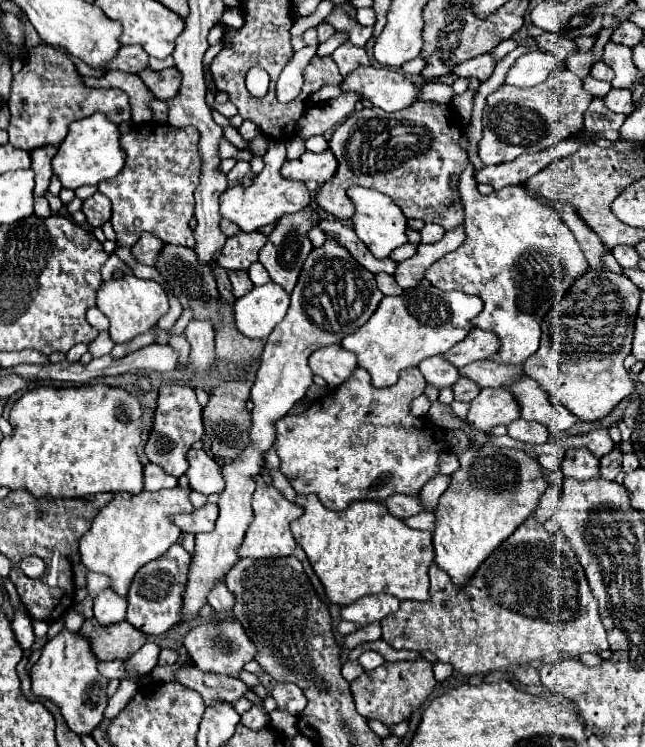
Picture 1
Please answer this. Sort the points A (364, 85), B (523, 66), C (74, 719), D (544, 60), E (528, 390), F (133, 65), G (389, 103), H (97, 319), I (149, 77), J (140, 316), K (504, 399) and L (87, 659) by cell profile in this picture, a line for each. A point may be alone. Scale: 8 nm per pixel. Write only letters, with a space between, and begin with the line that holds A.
A G
B D
C L
E
F
H
I
J
K

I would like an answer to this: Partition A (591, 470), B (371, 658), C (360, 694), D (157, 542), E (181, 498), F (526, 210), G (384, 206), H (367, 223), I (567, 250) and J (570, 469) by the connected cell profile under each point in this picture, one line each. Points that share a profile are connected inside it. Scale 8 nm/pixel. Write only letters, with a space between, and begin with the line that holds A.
A J
B
C
D E
F I
G H

